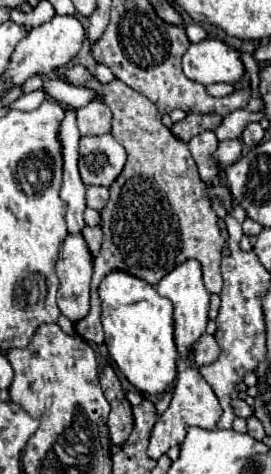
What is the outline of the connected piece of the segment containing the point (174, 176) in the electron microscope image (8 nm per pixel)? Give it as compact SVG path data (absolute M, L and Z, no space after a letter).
M83 65L67 69L63 77L69 85L93 89L97 93L95 99L109 105L115 115L111 135L127 151L127 163L121 175L109 187L111 197L101 211L101 229L105 237L103 247L93 263L91 311L85 319L73 325L73 331L77 335L101 345L101 299L97 299L97 287L101 279L109 275L109 271L125 271L129 275L145 279L145 283L149 285L157 285L169 271L173 271L187 259L195 259L201 263L203 283L207 291L221 291L223 279L219 265L225 241L217 225L219 217L213 211L213 201L219 199L223 207L233 207L233 199L227 187L213 187L201 181L189 147L161 123L161 113L147 97L133 91L119 79L113 79L111 83L99 83Z

